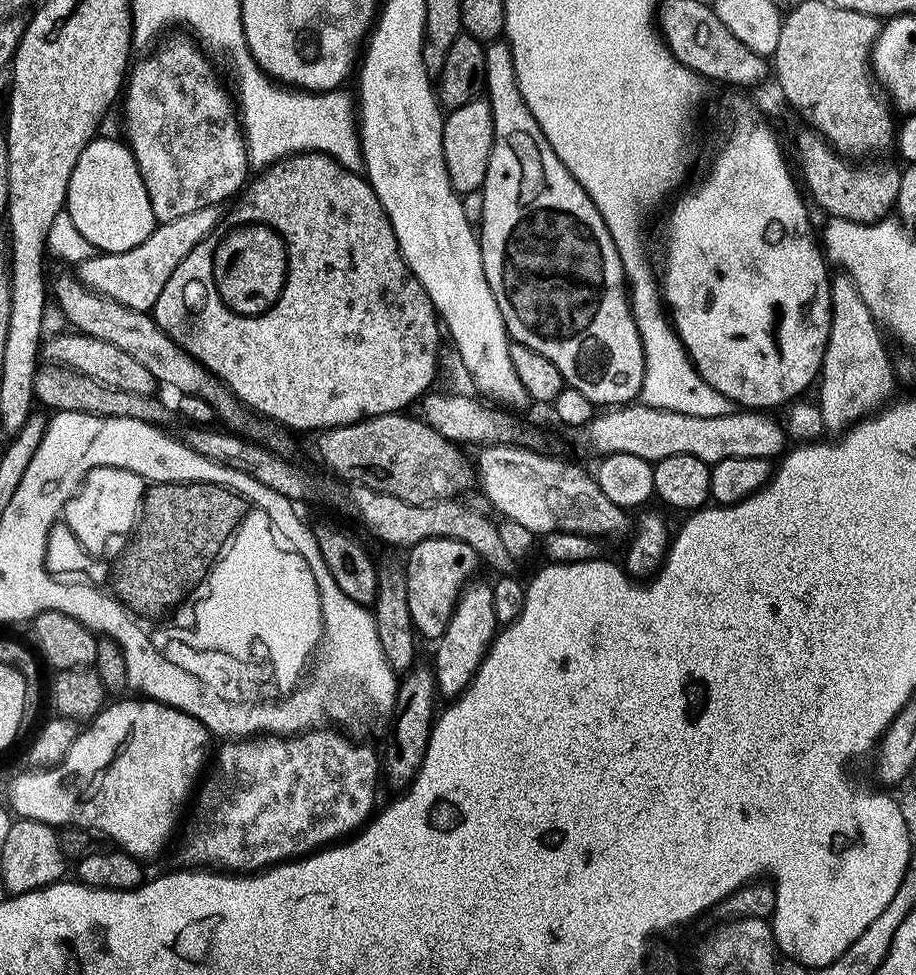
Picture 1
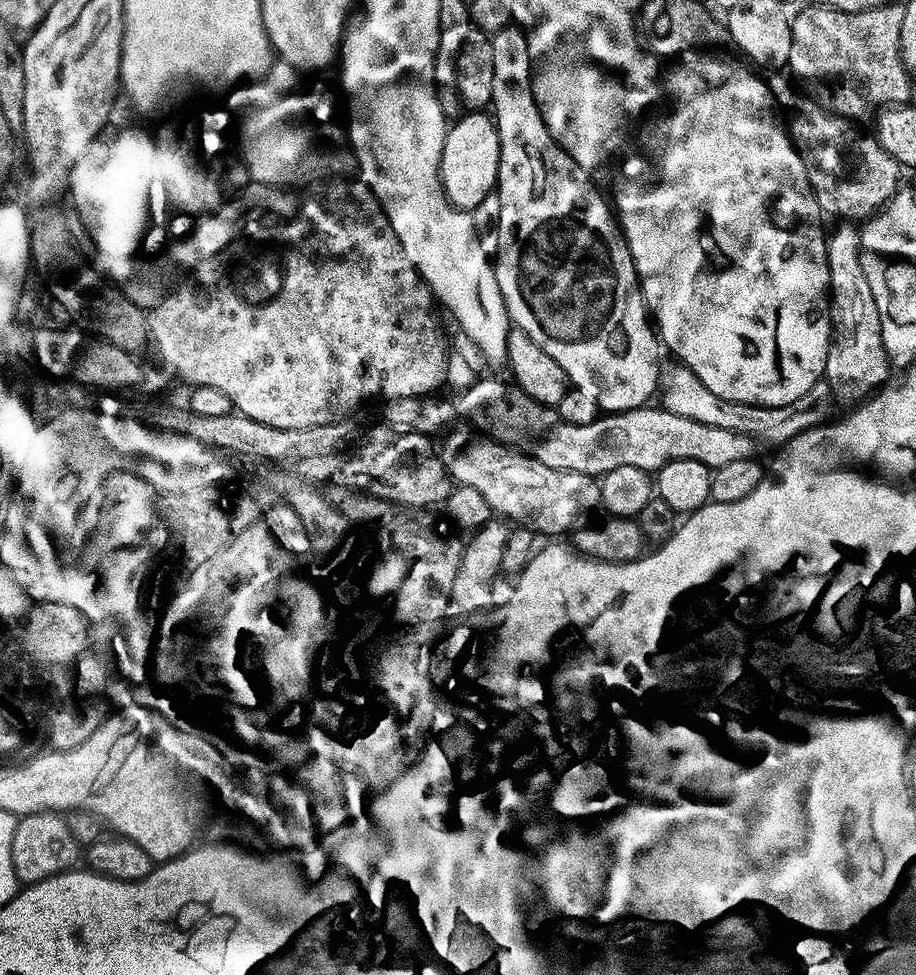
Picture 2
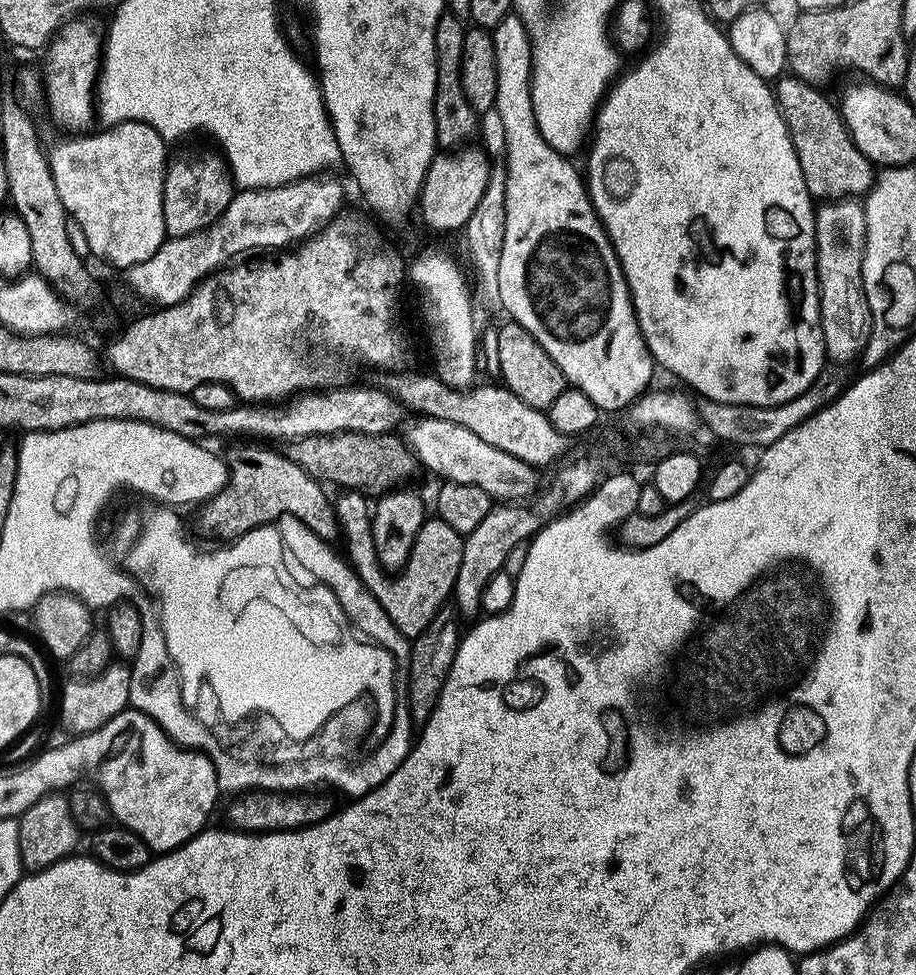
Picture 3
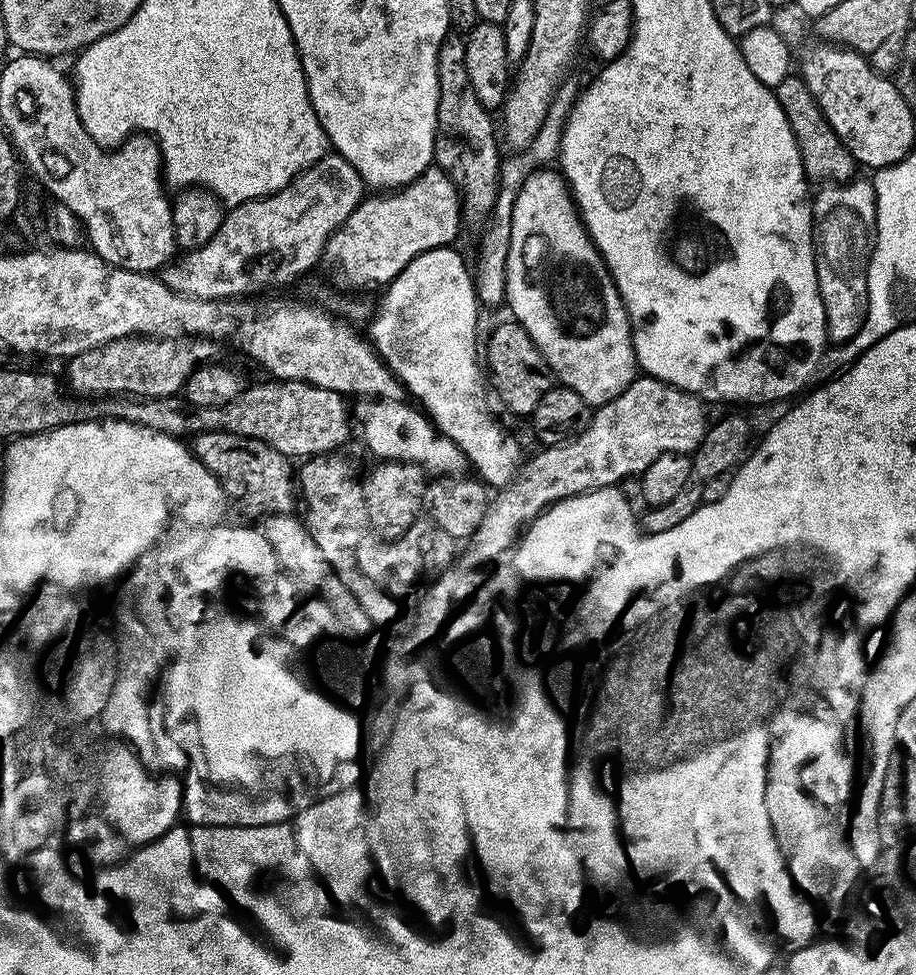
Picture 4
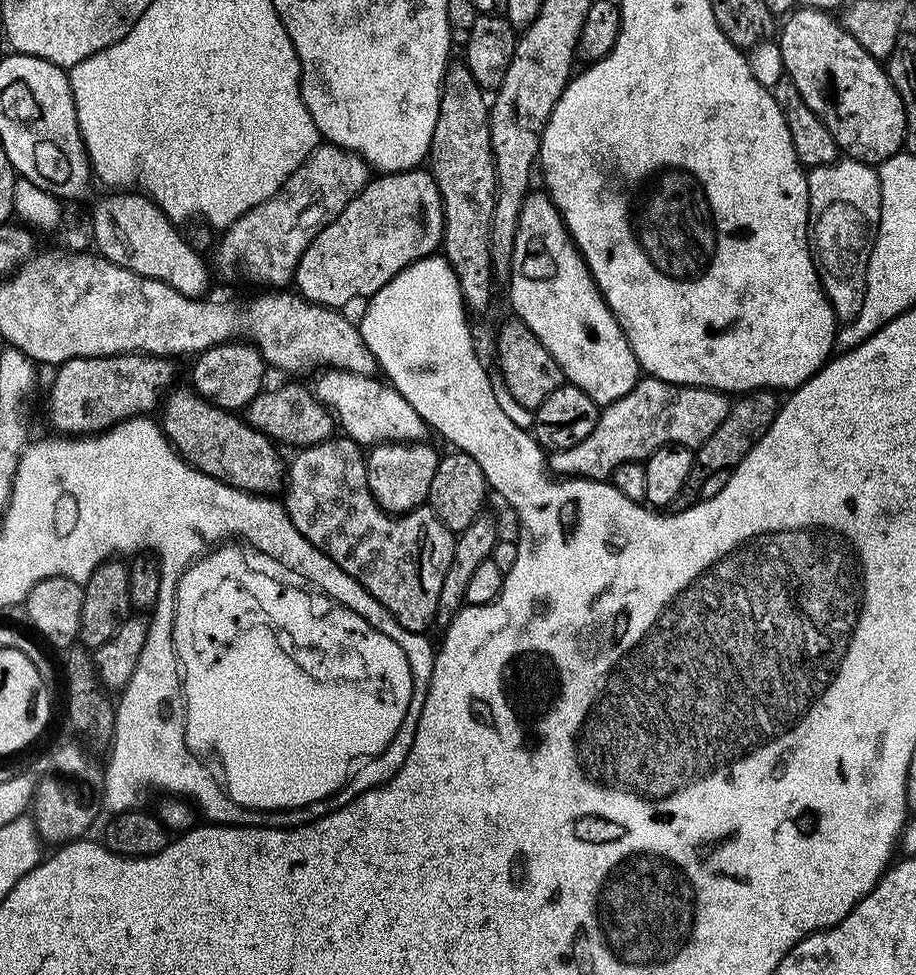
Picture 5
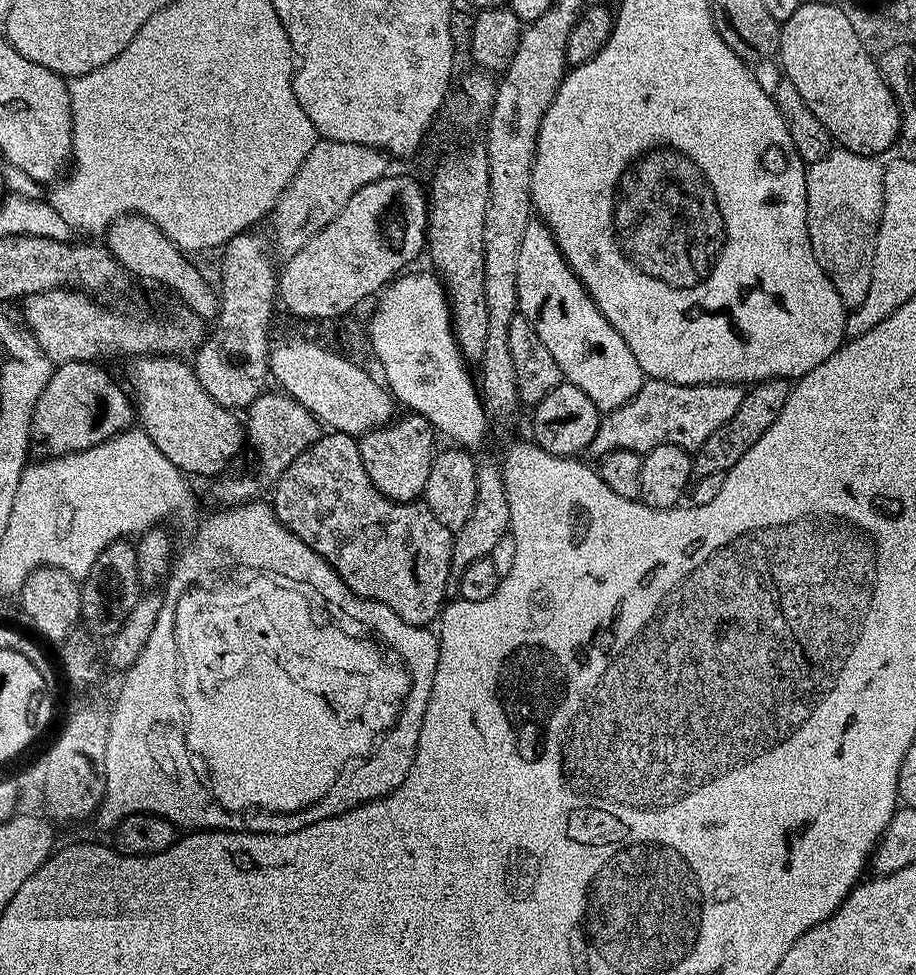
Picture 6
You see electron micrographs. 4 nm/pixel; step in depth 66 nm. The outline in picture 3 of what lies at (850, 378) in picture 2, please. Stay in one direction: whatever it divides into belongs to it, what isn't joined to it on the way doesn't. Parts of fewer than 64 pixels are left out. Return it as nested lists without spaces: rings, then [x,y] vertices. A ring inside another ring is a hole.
[[[829,199],[816,208],[816,273],[820,283],[820,329],[824,335],[824,350],[833,365],[844,366],[864,351],[872,329],[870,302],[867,301],[866,271],[863,268],[867,244],[867,214],[859,199]]]

